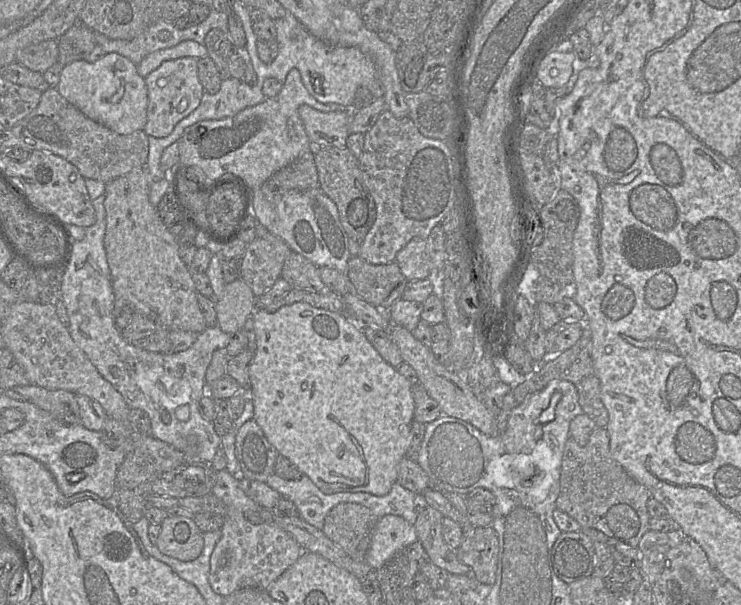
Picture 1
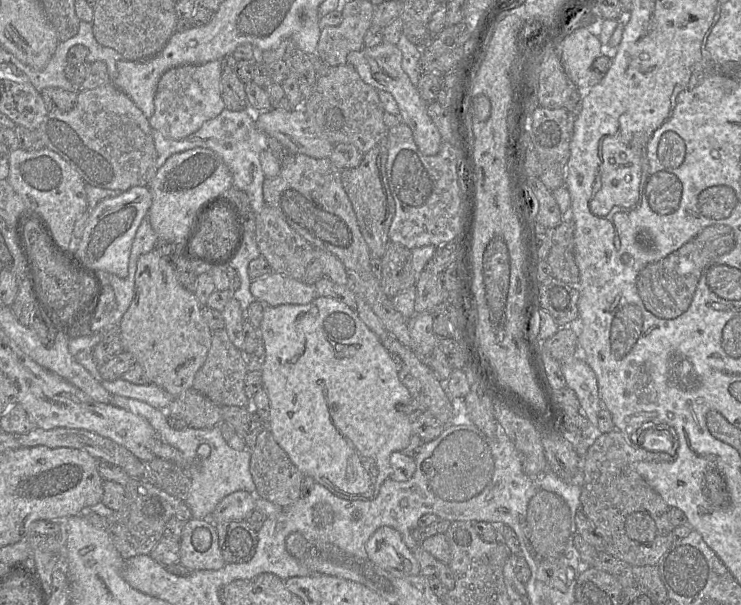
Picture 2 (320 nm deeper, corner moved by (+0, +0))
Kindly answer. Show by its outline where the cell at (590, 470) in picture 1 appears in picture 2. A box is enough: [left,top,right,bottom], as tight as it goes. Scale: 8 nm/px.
[581,430,676,567]

